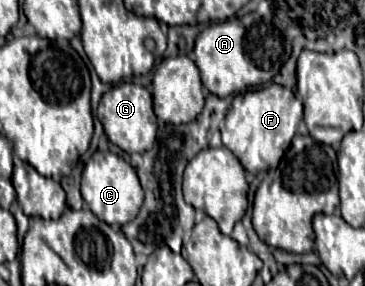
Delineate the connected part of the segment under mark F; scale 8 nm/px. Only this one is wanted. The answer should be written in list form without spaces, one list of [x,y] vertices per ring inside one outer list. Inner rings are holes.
[[[271,84],[257,90],[247,90],[233,98],[225,126],[221,130],[222,143],[239,158],[243,168],[251,174],[275,168],[291,144],[299,122],[303,120],[303,104],[292,90]]]

